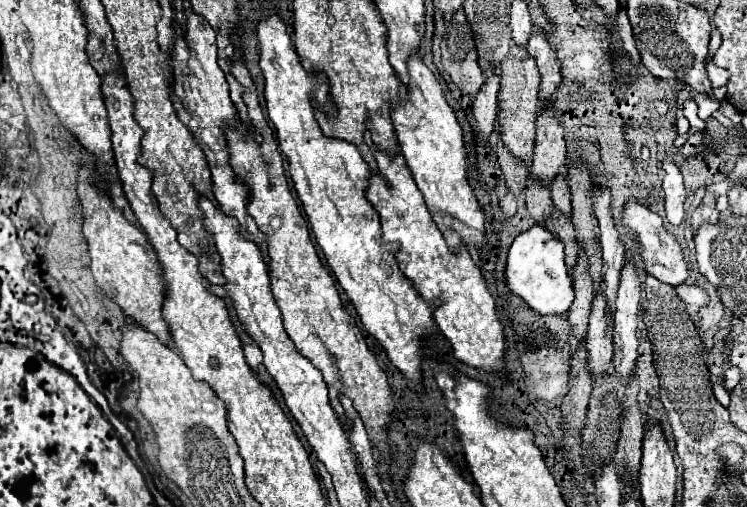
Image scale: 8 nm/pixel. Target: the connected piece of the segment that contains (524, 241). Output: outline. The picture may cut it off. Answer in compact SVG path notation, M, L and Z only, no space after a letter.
M532 225L528 231L520 233L514 239L508 251L506 281L508 289L522 297L530 305L530 309L534 309L540 315L566 313L574 299L572 277L564 263L564 245L552 231L548 231L542 225Z

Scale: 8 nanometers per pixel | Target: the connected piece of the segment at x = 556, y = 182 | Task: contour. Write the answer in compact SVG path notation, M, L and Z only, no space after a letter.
M558 173L552 183L550 183L550 193L552 193L552 201L556 205L556 209L564 215L570 215L570 189L566 183L566 177L562 173Z

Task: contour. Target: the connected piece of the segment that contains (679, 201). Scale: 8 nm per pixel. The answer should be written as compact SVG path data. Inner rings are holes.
M668 157L662 159L662 171L664 171L664 199L666 199L666 217L672 225L680 225L684 219L684 199L686 191L682 185L682 173L676 167L676 163Z

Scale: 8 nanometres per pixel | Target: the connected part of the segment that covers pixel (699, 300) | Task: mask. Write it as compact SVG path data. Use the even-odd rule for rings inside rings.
M684 283L684 285L676 287L676 293L682 297L682 301L684 301L686 305L704 307L704 305L708 305L708 301L710 301L708 293L706 293L700 285L694 285L694 283Z

